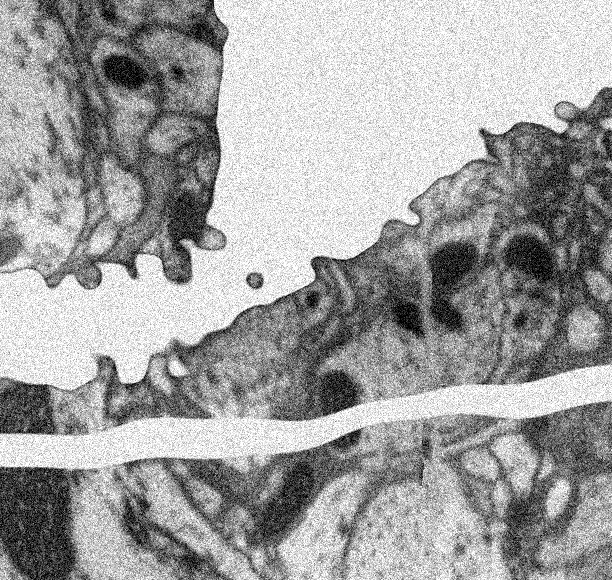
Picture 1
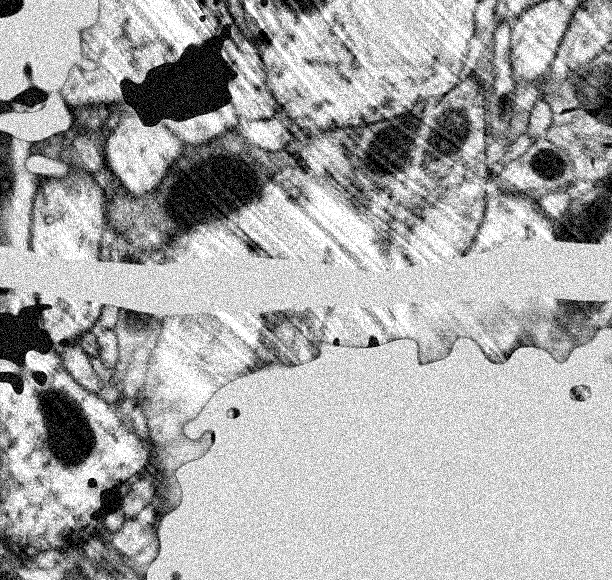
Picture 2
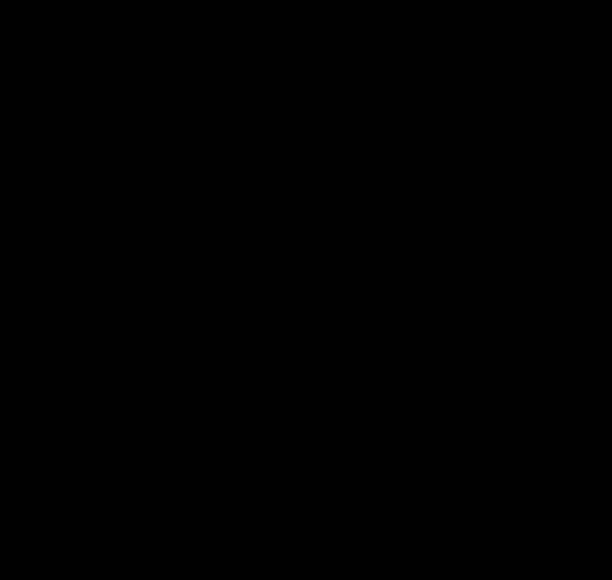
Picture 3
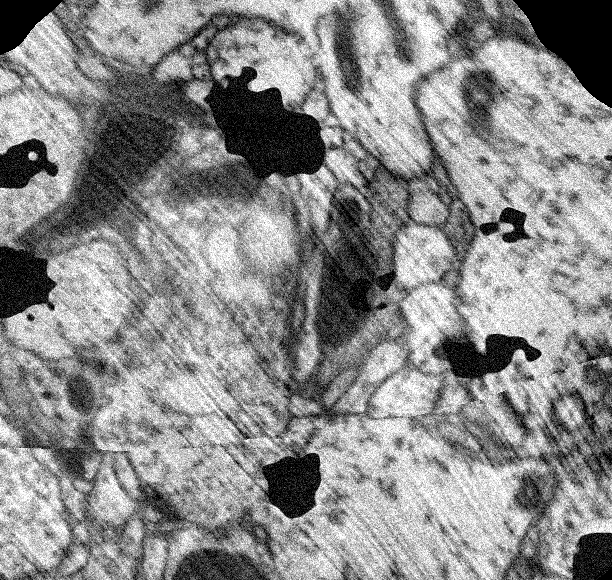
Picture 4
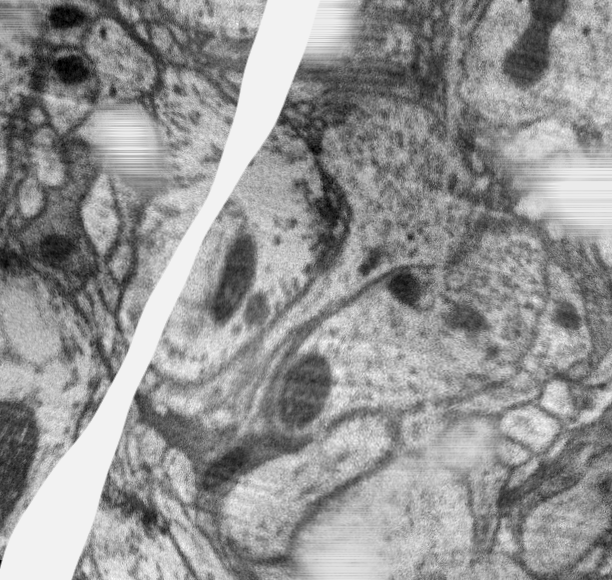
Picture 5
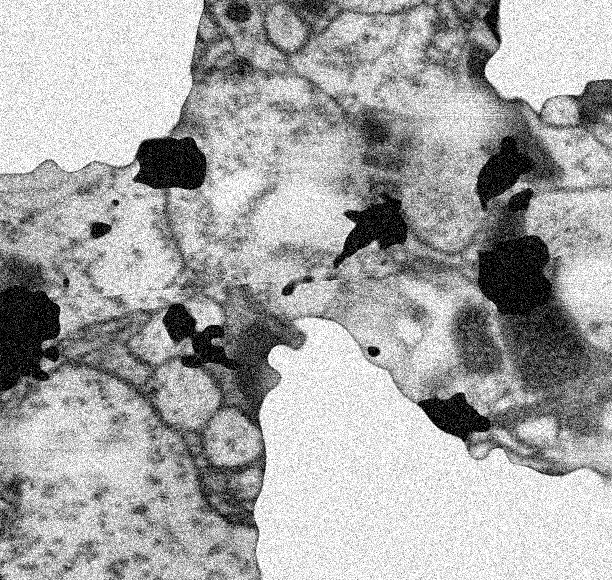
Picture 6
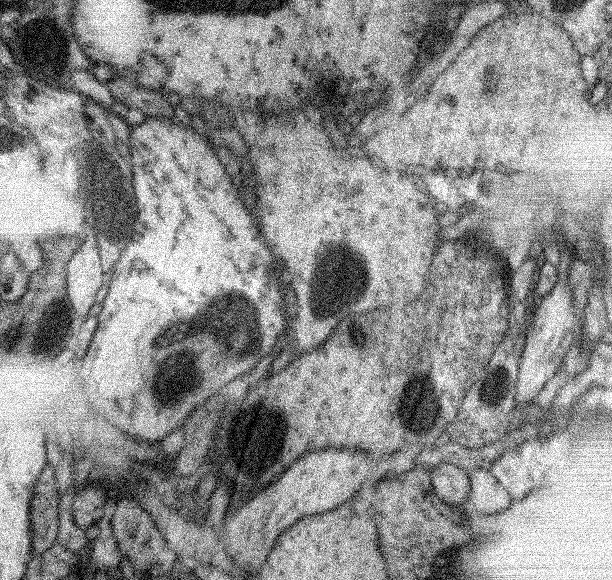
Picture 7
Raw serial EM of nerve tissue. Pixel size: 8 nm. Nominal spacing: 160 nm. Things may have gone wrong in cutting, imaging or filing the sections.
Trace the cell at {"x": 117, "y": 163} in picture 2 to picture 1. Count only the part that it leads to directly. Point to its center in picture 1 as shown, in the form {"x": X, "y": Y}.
{"x": 125, "y": 198}

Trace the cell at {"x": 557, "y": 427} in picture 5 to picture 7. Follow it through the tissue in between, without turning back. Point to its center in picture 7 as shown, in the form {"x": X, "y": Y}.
{"x": 453, "y": 482}

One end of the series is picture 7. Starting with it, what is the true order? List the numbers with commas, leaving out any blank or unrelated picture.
7, 5, 1, 4, 6, 2

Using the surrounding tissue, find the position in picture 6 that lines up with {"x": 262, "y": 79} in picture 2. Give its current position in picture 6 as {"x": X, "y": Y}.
{"x": 170, "y": 299}

